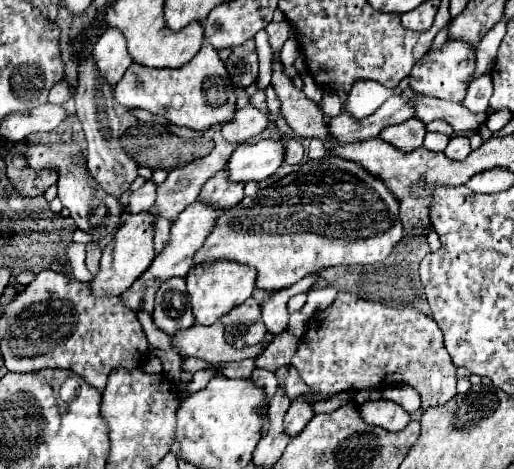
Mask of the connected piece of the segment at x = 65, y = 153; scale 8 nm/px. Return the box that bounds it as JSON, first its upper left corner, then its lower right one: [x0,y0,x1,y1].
[22,143,122,239]

